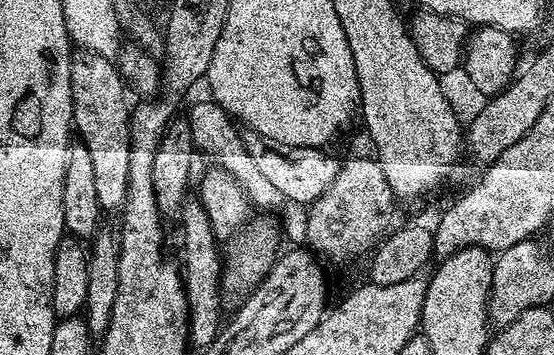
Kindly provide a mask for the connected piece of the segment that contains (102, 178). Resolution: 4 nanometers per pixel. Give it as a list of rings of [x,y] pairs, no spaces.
[[[77,49],[71,55],[71,101],[76,138],[87,149],[95,173],[95,197],[102,212],[120,212],[125,205],[131,149],[129,117],[131,103],[125,100],[127,88],[112,58]]]

